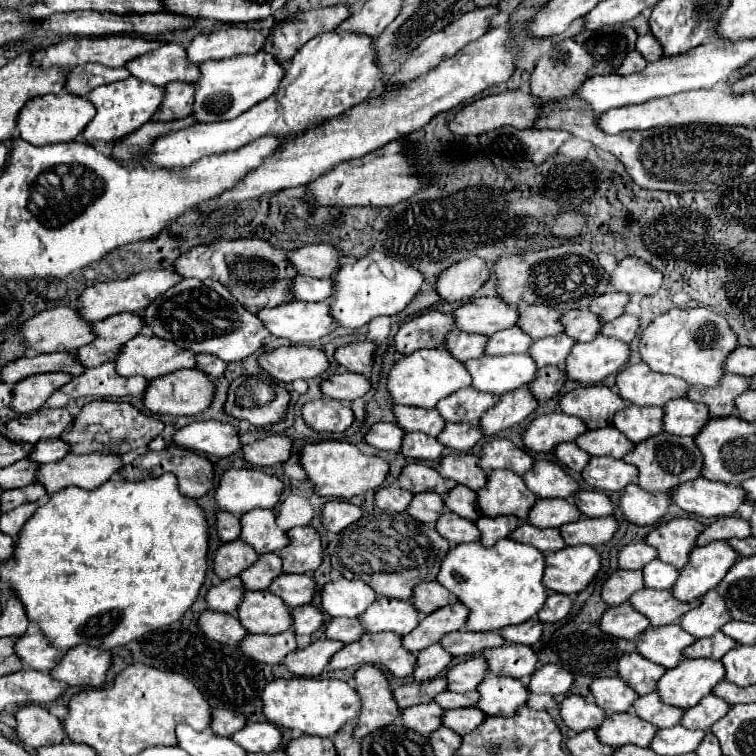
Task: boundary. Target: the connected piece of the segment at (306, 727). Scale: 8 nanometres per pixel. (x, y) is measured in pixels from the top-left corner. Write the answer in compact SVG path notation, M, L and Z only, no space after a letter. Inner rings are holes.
M277 678L265 686L261 694L261 702L263 702L263 714L267 722L275 724L277 728L301 730L303 734L309 734L309 736L333 736L345 722L355 720L361 708L357 692L347 682L331 680L331 678L289 678L289 680Z

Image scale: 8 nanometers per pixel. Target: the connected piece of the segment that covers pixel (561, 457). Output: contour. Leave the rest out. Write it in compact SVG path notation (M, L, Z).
M563 442L561 446L557 446L557 450L553 450L553 454L559 464L567 466L573 472L581 472L585 468L585 464L589 462L589 454L583 452L581 448L577 448L575 442Z

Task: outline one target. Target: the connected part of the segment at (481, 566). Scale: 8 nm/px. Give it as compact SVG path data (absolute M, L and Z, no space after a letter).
M503 538L491 548L485 548L479 542L451 546L449 554L441 560L435 580L469 608L469 618L465 622L467 630L493 632L509 624L521 624L539 612L547 598L547 588L541 584L543 570L543 552Z

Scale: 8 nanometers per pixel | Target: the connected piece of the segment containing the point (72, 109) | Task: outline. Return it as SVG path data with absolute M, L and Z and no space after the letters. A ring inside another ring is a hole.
M61 92L61 94L45 94L29 100L25 108L21 110L17 118L17 128L19 136L33 144L33 146L45 146L45 144L59 144L59 142L73 142L83 128L93 120L95 116L95 106L89 102L89 98Z

